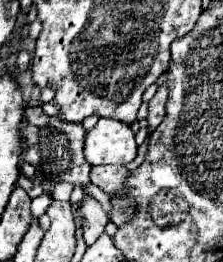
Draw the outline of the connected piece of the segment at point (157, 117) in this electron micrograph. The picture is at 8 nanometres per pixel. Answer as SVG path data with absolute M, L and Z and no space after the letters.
M163 84L158 89L158 93L154 95L154 99L150 101L150 109L148 109L150 129L156 129L162 123L166 115L166 99L168 99L168 85Z

